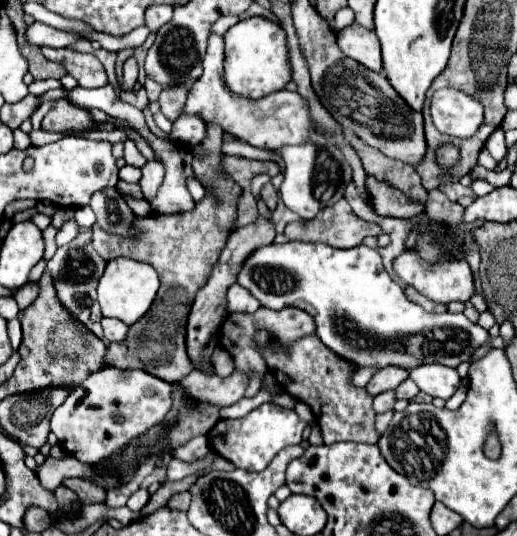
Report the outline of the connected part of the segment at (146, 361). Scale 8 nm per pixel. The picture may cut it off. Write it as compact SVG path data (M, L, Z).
M209 124L207 140L199 148L192 149L194 176L207 188L211 188L211 194L207 194L201 202L197 202L191 212L175 216L151 214L147 218L137 218L139 228L143 228L143 236L139 236L139 240L111 236L103 232L97 224L93 226L93 246L103 260L127 256L139 262L147 262L157 270L161 278L161 288L147 314L139 318L133 326L129 326L129 334L123 342L107 346L105 354L107 366L123 370L135 370L135 368L145 370L171 384L177 384L179 380L183 380L183 376L187 376L193 370L193 364L185 348L187 316L197 290L207 282L211 268L219 258L219 252L225 248L233 220L237 216L237 198L241 194L241 188L235 186L235 182L229 180L223 172L221 142L223 142L223 130L215 128L215 124Z

